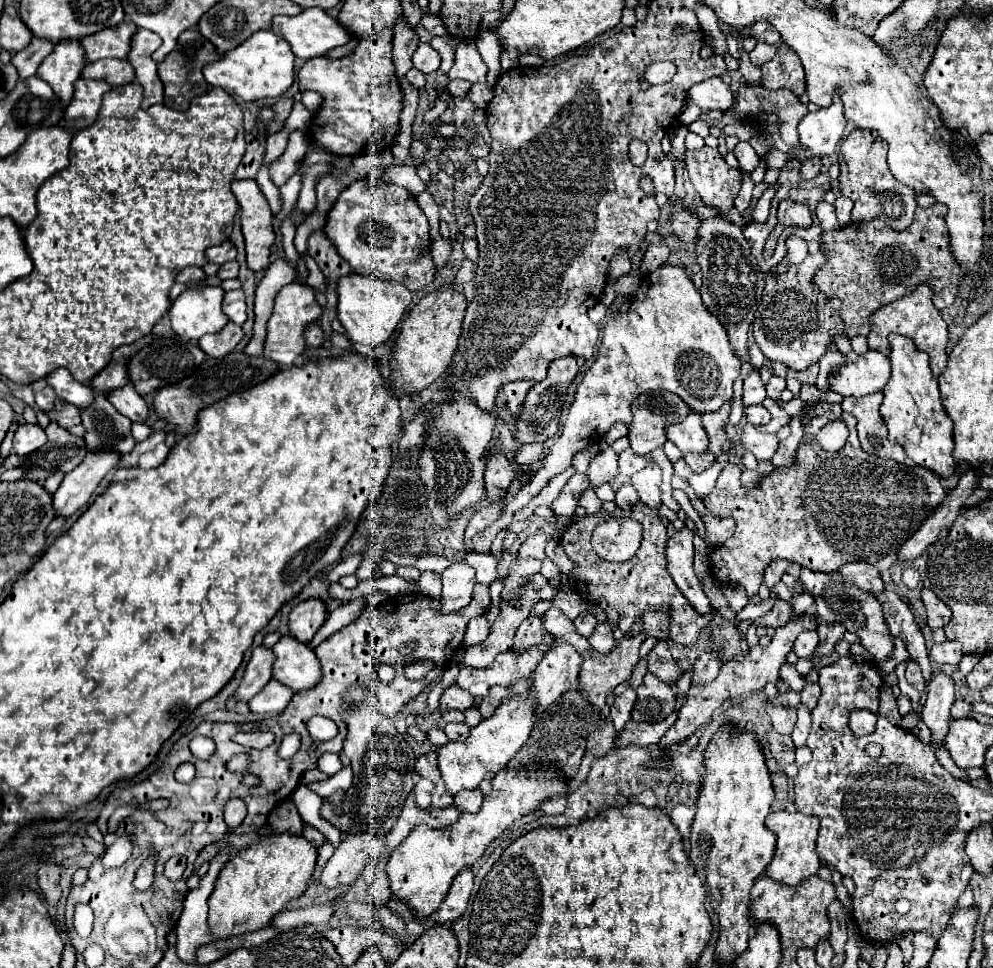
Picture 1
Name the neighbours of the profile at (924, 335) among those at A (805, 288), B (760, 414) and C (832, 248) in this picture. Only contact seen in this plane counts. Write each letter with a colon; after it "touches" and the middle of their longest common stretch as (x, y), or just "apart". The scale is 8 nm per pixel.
A: apart
B: apart
C: touches (900, 298)

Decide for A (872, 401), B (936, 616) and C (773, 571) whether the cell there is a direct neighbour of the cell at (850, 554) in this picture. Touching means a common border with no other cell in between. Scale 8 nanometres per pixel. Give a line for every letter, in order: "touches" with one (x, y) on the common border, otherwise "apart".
A: touches (860, 444)
B: apart
C: touches (771, 563)

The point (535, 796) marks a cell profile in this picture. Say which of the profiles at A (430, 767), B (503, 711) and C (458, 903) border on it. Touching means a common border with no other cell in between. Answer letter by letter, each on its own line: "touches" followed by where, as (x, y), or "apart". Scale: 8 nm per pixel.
A: apart
B: touches (497, 773)
C: touches (446, 893)

